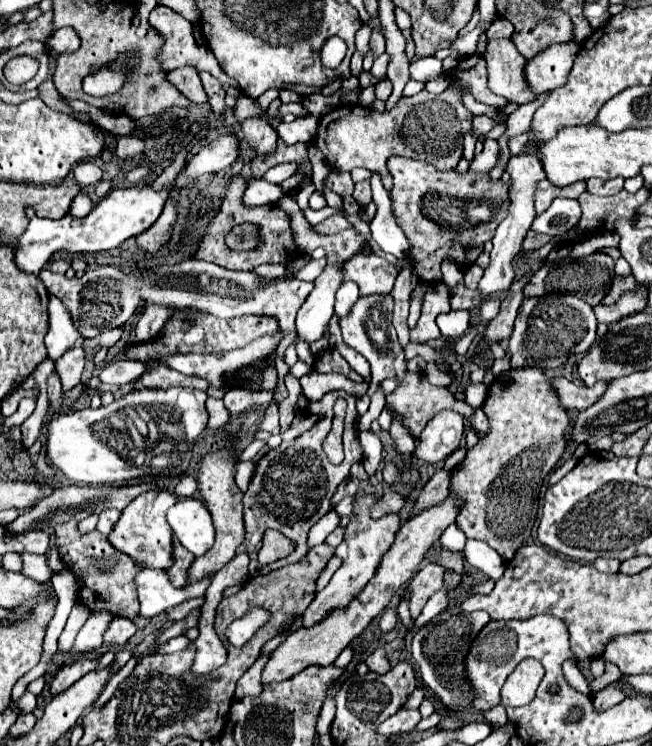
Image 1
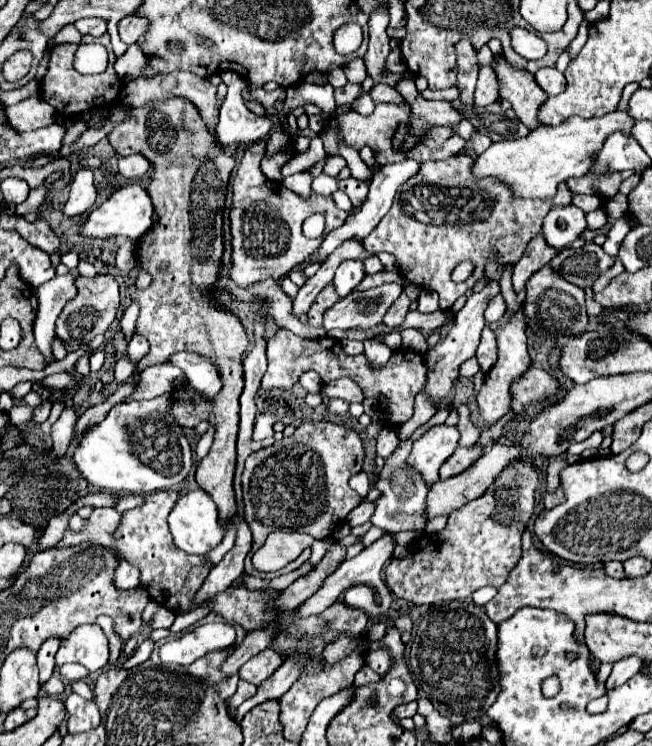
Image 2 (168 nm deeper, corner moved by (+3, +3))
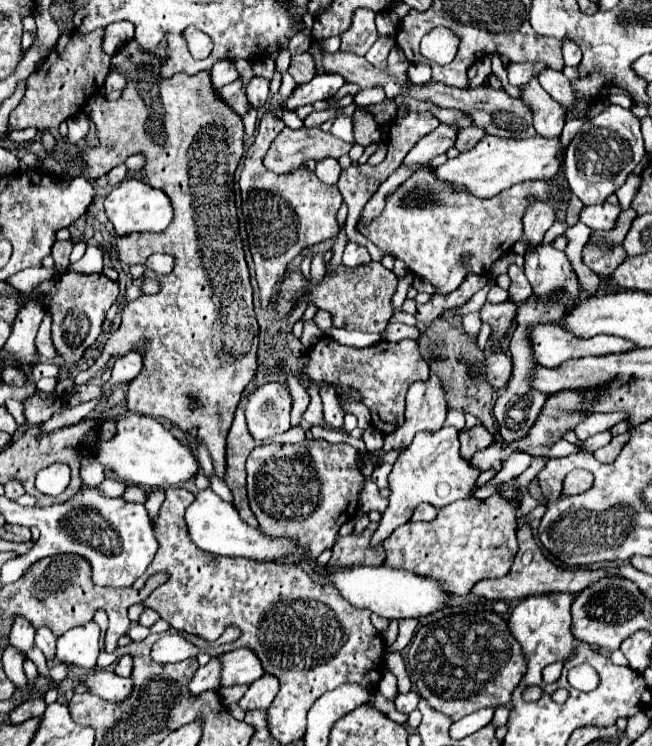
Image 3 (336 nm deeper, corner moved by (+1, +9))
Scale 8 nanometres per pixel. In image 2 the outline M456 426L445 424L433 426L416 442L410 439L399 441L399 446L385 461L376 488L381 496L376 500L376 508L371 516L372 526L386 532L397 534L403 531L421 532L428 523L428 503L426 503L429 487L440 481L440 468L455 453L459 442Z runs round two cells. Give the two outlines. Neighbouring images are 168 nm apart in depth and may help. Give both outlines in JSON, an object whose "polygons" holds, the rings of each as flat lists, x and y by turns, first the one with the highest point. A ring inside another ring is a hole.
{"polygons":[[[445,424,433,426,428,432,425,432,416,442,412,442,412,447,405,459,405,465,420,474,420,478,427,487,433,487,440,481,440,468,445,461,455,453,459,442,459,432,456,426,447,426]],[[405,439,399,441,399,446,385,461,380,478,376,482,376,488,381,496,376,500,376,508,371,516,372,526,377,526,386,532,397,534,403,531,421,532,428,523,428,503,426,503,429,487,424,484,420,474,405,465,405,459,409,456,412,441]]]}

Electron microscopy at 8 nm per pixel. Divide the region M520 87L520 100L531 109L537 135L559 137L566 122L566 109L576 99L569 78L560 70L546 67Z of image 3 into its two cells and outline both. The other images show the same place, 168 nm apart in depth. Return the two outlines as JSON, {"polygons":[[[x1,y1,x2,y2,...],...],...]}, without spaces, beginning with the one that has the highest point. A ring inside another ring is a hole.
{"polygons":[[[546,67,539,72,538,81,543,90,551,95,551,99,557,101,563,108,568,109,574,103,575,91,569,78,562,71]],[[538,76,531,77,520,87,520,100,531,109,537,135,547,139,559,137,566,122,566,108,551,99,551,95,543,90]]]}

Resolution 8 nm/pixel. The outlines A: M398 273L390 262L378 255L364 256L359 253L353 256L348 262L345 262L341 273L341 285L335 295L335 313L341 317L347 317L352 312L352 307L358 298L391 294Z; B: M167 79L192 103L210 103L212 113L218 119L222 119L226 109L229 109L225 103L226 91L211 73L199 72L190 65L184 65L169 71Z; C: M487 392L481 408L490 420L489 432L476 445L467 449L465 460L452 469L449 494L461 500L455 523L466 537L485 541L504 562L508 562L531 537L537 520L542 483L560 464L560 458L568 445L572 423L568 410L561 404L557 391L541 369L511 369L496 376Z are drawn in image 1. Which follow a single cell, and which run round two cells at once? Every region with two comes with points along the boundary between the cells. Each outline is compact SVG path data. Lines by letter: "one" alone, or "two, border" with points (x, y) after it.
A: two, border (341, 282), (352, 281), (358, 288), (359, 297)
B: two, border (199, 72), (198, 76), (203, 91), (207, 96), (207, 101)
C: one

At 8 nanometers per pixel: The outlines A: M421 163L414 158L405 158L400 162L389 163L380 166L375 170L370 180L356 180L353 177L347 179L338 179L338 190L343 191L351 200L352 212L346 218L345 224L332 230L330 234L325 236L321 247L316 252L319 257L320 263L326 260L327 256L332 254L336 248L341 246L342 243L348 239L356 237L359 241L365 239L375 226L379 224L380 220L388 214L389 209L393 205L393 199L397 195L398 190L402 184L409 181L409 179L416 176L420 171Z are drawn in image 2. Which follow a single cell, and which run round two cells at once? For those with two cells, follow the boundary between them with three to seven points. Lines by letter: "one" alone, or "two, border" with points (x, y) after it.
A: two, border (369, 180), (367, 195), (364, 201), (352, 212)

